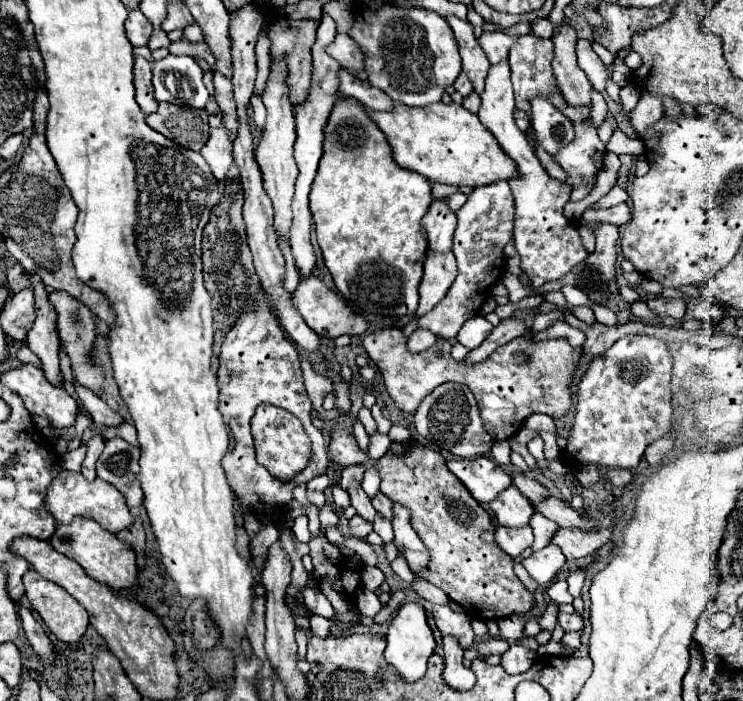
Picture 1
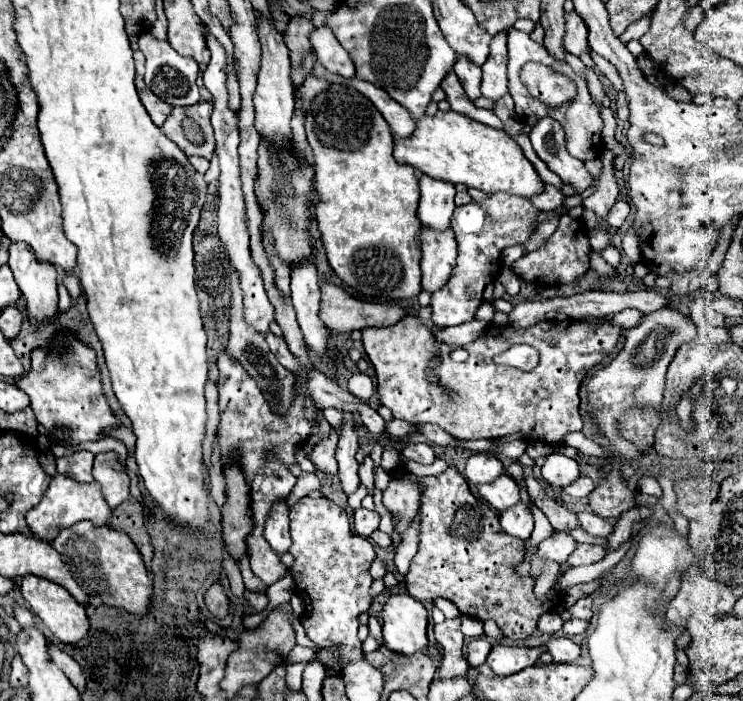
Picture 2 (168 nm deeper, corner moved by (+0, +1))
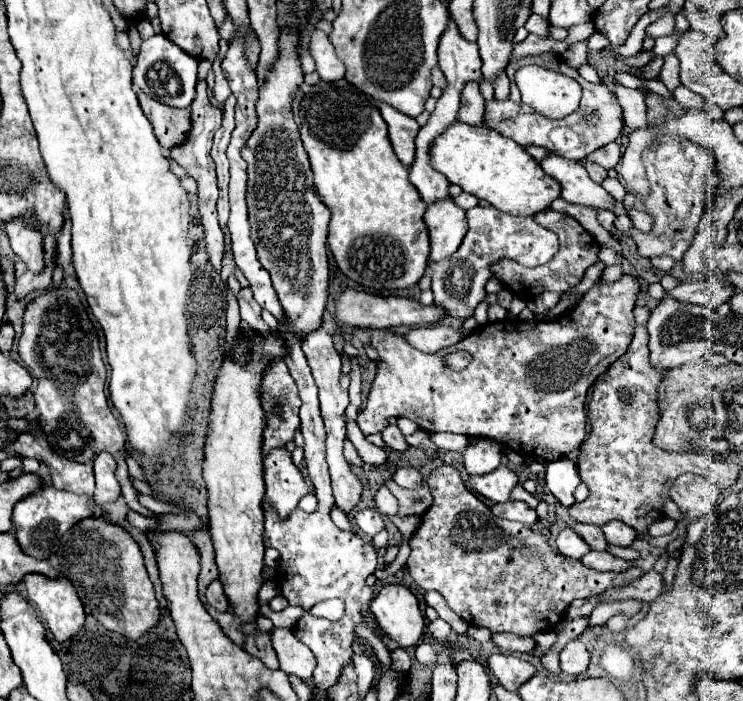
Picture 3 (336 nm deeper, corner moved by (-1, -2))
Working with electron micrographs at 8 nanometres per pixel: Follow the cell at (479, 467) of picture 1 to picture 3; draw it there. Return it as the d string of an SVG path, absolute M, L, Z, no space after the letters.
M481 438L477 444L471 444L463 452L465 470L471 476L483 476L493 472L501 464L501 448L497 442L491 442L489 438Z

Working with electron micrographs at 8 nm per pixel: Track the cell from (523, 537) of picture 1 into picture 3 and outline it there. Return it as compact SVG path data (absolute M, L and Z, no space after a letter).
M507 502L507 504L493 504L491 512L497 518L505 518L505 520L517 520L523 524L535 524L537 522L537 514L535 510L531 510L525 502Z

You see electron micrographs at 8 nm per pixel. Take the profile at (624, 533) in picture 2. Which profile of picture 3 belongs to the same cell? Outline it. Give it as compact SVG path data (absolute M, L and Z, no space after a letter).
M683 474L673 482L669 496L679 506L683 518L691 522L713 512L719 498L719 490L713 482L699 474Z

